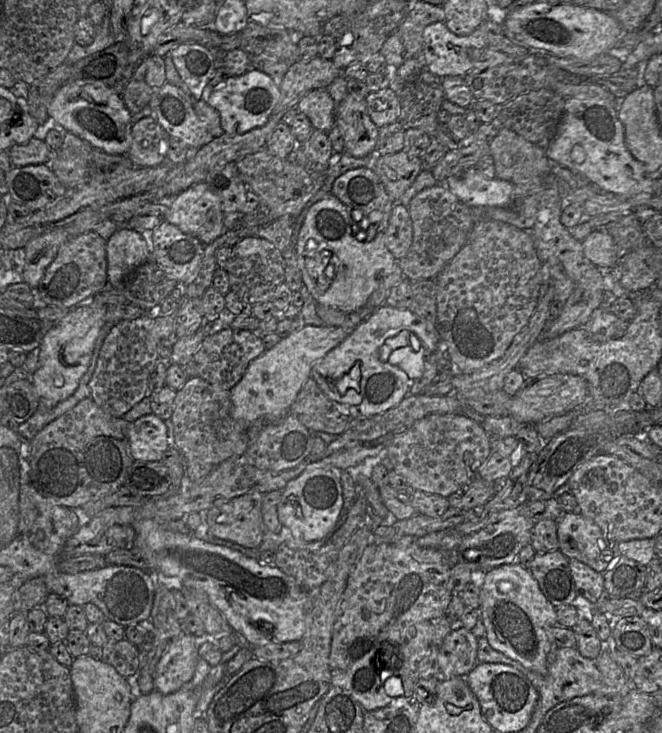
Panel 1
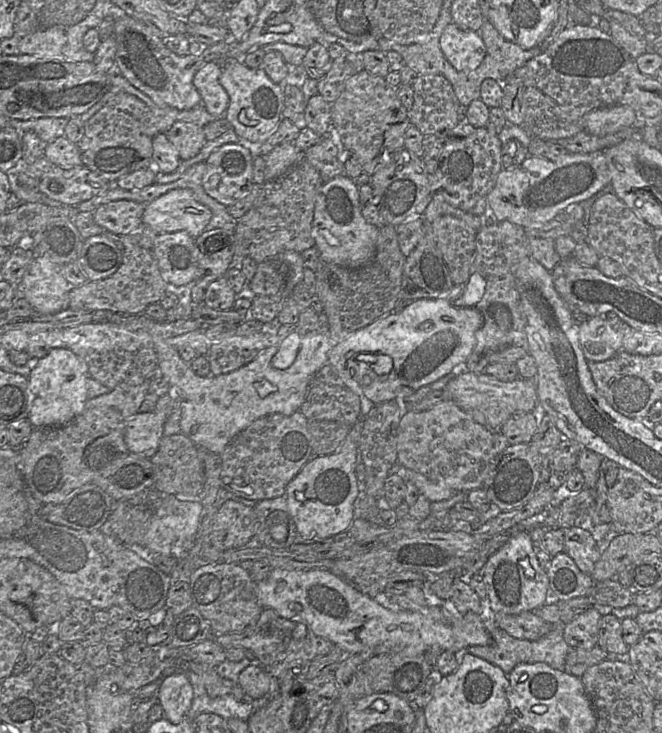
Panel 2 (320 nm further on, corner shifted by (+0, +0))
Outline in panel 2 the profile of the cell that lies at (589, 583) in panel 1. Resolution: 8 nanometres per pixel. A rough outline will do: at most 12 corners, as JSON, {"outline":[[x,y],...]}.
{"outline":[[577,525],[564,532],[564,552],[591,575],[601,556],[598,543]]}

